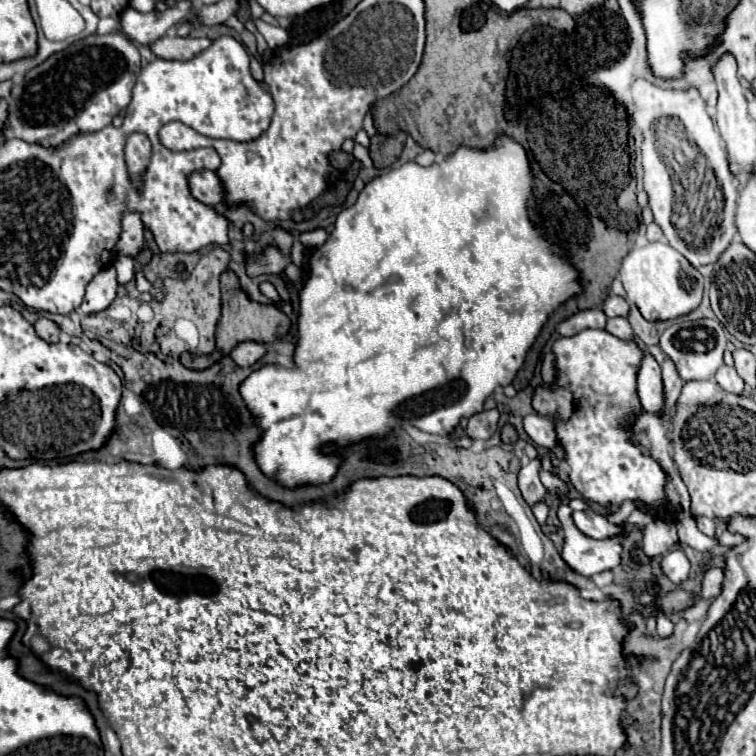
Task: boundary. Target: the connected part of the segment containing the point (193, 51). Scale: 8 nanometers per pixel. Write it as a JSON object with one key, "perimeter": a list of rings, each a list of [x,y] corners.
{"perimeter":[[[163,36],[161,40],[157,40],[151,50],[159,56],[159,58],[167,58],[167,60],[191,60],[193,56],[197,56],[199,52],[203,52],[205,48],[209,48],[213,44],[213,40],[209,38],[179,38],[179,36]]]}

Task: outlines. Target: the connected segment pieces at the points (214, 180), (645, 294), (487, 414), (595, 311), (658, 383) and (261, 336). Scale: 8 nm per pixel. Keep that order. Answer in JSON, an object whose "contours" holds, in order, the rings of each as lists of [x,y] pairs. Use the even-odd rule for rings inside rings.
{"contours":[[[[211,170],[193,172],[189,176],[189,188],[197,200],[201,200],[209,206],[217,206],[225,200],[225,190],[223,190],[223,184],[221,184],[217,172],[211,172]]],[[[651,242],[643,248],[633,248],[623,258],[619,274],[627,292],[627,300],[639,308],[645,320],[673,320],[693,312],[701,304],[703,276],[681,252],[671,248],[667,242]]],[[[483,410],[483,412],[469,418],[467,436],[475,438],[475,440],[477,438],[487,440],[487,438],[491,438],[495,434],[497,422],[499,422],[499,410]]],[[[589,308],[559,322],[559,334],[573,336],[585,328],[605,328],[605,322],[607,322],[607,316],[603,314],[601,308]]],[[[647,354],[641,362],[637,384],[639,384],[639,400],[643,408],[651,414],[661,416],[663,414],[663,380],[661,380],[661,368],[651,354]]],[[[225,270],[221,274],[221,296],[223,296],[223,314],[217,324],[217,350],[229,354],[239,342],[255,340],[255,342],[275,342],[289,330],[289,318],[273,304],[259,304],[251,300],[239,286],[239,280],[233,270]]]]}

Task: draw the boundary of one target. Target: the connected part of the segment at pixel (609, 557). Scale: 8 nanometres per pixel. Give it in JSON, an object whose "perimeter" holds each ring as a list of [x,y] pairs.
{"perimeter":[[[579,530],[575,534],[569,534],[569,540],[565,540],[561,550],[563,560],[581,576],[593,576],[597,572],[617,568],[621,564],[621,554],[621,536],[595,540],[591,536],[583,536],[583,532]]]}

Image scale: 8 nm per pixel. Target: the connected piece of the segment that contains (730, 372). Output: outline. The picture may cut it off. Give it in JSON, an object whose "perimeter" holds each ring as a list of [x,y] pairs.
{"perimeter":[[[721,366],[715,374],[715,380],[727,392],[733,392],[733,394],[743,392],[743,380],[741,380],[741,376],[737,374],[737,370],[733,366]]]}

